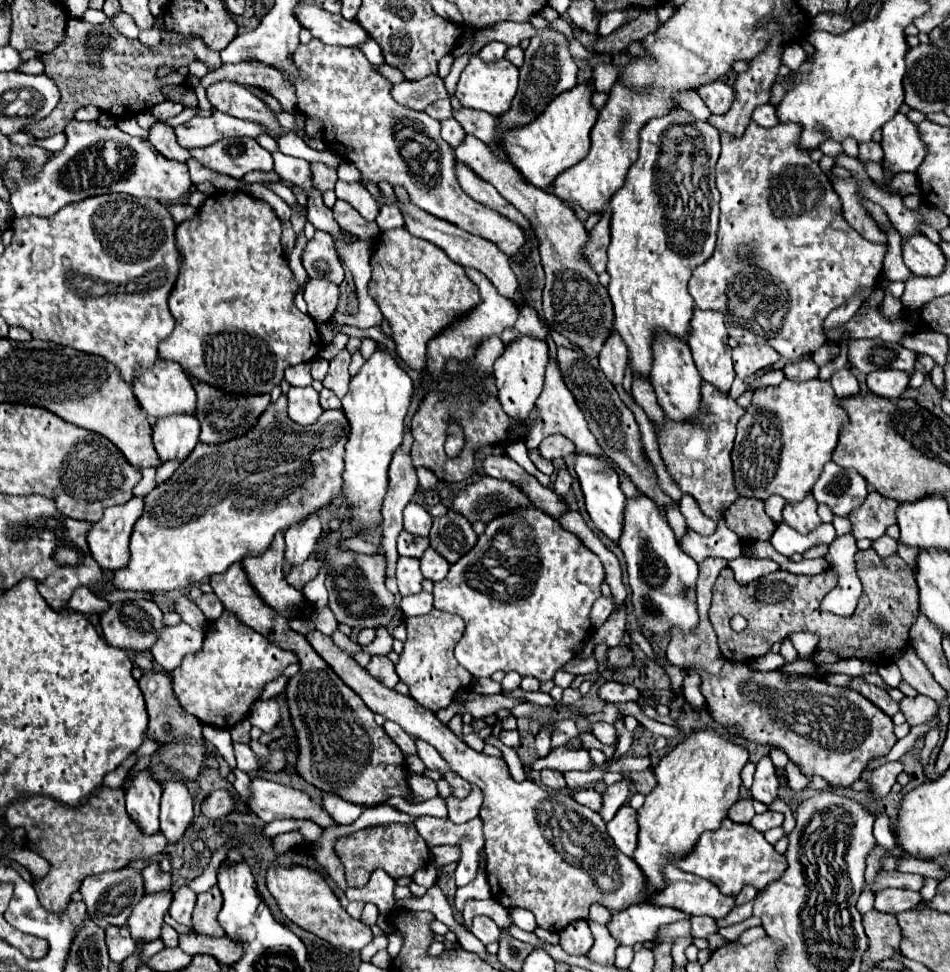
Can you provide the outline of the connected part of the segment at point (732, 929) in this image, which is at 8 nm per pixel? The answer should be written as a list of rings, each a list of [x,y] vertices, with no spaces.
[[[752,915],[742,922],[720,928],[718,933],[720,933],[720,935],[726,938],[728,941],[734,942],[738,940],[740,934],[742,934],[744,930],[759,925],[761,925],[760,919]]]

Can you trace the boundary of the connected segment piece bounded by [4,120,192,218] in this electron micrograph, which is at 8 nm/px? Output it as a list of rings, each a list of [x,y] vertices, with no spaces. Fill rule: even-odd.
[[[72,120],[64,132],[68,136],[66,148],[52,154],[52,160],[48,160],[44,172],[40,172],[36,180],[26,182],[24,176],[20,176],[20,164],[8,166],[4,182],[10,188],[14,216],[50,218],[66,204],[110,192],[122,192],[136,198],[148,196],[160,202],[178,202],[192,188],[186,164],[156,152],[148,138],[130,136],[118,126],[104,128],[98,120]]]

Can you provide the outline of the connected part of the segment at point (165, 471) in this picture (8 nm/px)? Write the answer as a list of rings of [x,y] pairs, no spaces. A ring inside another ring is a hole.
[[[162,462],[160,466],[158,466],[158,472],[156,472],[156,484],[162,484],[162,482],[166,482],[172,474],[174,474],[174,470],[178,468],[178,464],[168,464],[168,462]]]

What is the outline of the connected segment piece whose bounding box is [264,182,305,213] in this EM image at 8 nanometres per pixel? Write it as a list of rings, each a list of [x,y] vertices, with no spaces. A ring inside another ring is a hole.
[[[265,182],[264,185],[271,189],[275,194],[281,197],[286,203],[291,207],[295,208],[298,212],[304,212],[301,210],[299,204],[297,203],[296,197],[293,192],[287,186],[280,182]]]

